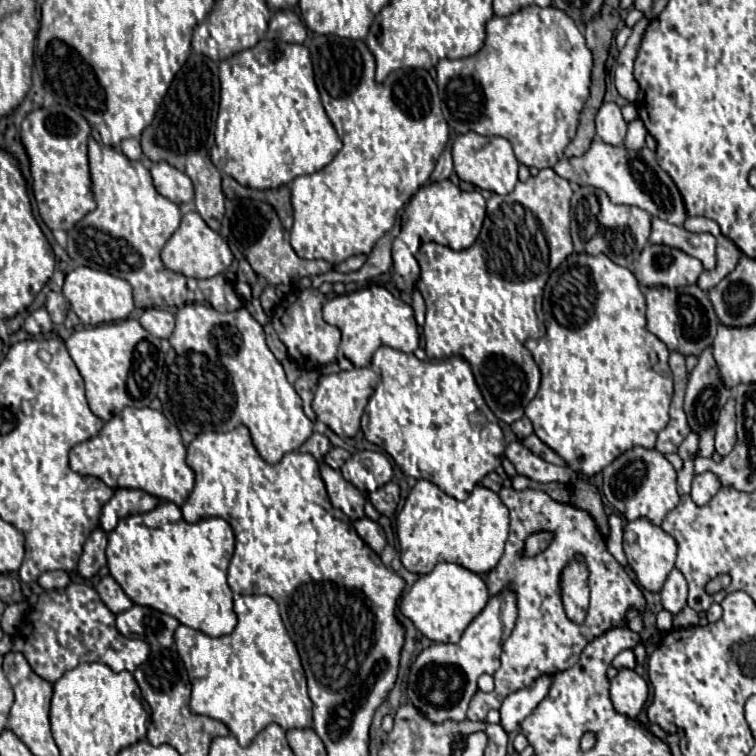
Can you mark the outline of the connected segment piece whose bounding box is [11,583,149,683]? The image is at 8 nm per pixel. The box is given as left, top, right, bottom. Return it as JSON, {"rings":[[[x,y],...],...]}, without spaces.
{"rings":[[[71,583],[65,589],[53,589],[53,591],[41,593],[27,617],[27,623],[11,637],[11,641],[13,641],[13,651],[21,651],[25,655],[27,663],[31,665],[31,669],[39,677],[43,677],[51,683],[55,683],[67,671],[75,669],[81,663],[95,661],[95,663],[105,663],[105,665],[113,667],[115,671],[121,667],[121,669],[133,673],[149,657],[149,645],[141,639],[123,637],[115,627],[115,615],[105,607],[105,603],[99,599],[97,591],[85,583]]]}

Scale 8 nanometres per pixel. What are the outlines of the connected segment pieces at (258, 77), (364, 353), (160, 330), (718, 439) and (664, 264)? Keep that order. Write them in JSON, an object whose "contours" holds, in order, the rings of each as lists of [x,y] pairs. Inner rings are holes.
{"contours":[[[[261,39],[255,47],[245,49],[219,63],[221,101],[215,123],[215,144],[210,151],[212,163],[223,173],[253,189],[273,189],[291,183],[299,175],[323,169],[341,149],[313,79],[311,55],[305,45],[285,43],[281,39]]],[[[371,285],[371,289],[365,287],[329,299],[323,305],[323,319],[329,325],[341,329],[341,351],[355,367],[369,367],[373,353],[381,345],[403,353],[413,353],[419,347],[419,329],[413,317],[413,309],[381,285]]],[[[145,309],[143,315],[139,317],[139,323],[151,335],[155,335],[159,339],[167,339],[173,333],[175,317],[169,311],[165,311],[165,309]]],[[[731,397],[725,407],[721,409],[719,421],[717,421],[717,433],[715,433],[715,451],[719,455],[729,455],[733,447],[737,445],[737,433],[735,433],[735,399]]],[[[647,243],[637,259],[633,275],[645,289],[649,287],[677,289],[693,285],[701,271],[703,265],[699,259],[667,245]]]]}

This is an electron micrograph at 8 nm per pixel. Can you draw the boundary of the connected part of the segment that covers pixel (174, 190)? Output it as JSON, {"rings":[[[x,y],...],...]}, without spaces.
{"rings":[[[167,161],[153,163],[149,171],[153,177],[155,189],[161,195],[165,195],[167,199],[171,199],[175,203],[187,203],[193,199],[193,183],[183,171],[175,169]]]}

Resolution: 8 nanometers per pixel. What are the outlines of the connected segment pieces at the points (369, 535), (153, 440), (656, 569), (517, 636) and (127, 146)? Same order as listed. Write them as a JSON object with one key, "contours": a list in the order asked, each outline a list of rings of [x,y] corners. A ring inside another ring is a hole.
{"contours":[[[[365,517],[365,519],[355,521],[355,531],[359,533],[361,539],[365,539],[365,543],[367,543],[377,555],[383,553],[387,541],[385,541],[385,533],[383,533],[383,529],[381,529],[379,523],[375,523],[375,521],[371,521],[369,517]]],[[[125,407],[103,425],[95,439],[75,445],[69,453],[69,467],[79,475],[99,477],[111,489],[141,489],[157,499],[181,507],[193,491],[195,473],[185,463],[185,445],[179,429],[161,411]]],[[[637,519],[637,521],[629,521],[623,529],[623,549],[631,569],[637,575],[639,585],[645,591],[659,593],[665,585],[665,579],[669,577],[669,571],[673,571],[675,567],[675,555],[677,555],[675,539],[667,535],[661,527],[651,525],[647,519]]],[[[503,487],[499,491],[499,497],[511,513],[511,531],[503,559],[493,571],[489,571],[485,583],[491,597],[499,595],[505,589],[513,589],[515,597],[519,595],[519,619],[515,623],[513,633],[503,643],[501,667],[493,675],[495,689],[491,693],[479,693],[471,699],[467,711],[469,719],[485,719],[489,709],[501,707],[507,695],[529,687],[539,675],[553,675],[557,671],[573,667],[579,661],[581,649],[591,639],[603,635],[613,627],[625,625],[623,617],[629,605],[637,607],[639,611],[645,611],[645,599],[641,595],[641,589],[629,579],[625,569],[609,555],[605,539],[587,511],[581,511],[573,505],[557,503],[547,493],[533,489],[515,491],[513,487]],[[537,531],[549,531],[553,539],[547,549],[543,549],[535,557],[529,557],[525,555],[525,539]],[[577,555],[583,557],[585,567],[589,571],[587,583],[591,591],[591,603],[585,621],[581,625],[573,625],[571,629],[571,619],[565,617],[565,607],[559,591],[561,573]]],[[[125,139],[121,143],[121,151],[125,157],[129,157],[131,161],[147,161],[143,151],[141,151],[141,145],[139,145],[139,139]]]]}

